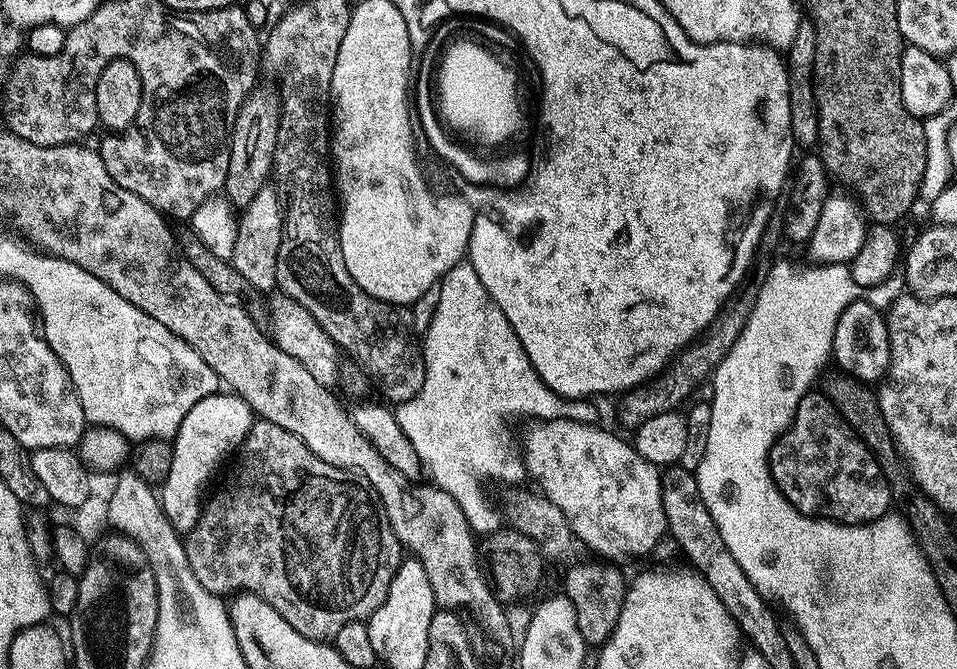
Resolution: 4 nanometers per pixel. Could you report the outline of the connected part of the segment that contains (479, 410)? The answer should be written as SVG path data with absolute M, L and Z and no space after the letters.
M424 380L422 390L418 390L418 394L405 404L395 405L394 413L398 426L414 448L421 469L432 475L429 476L431 483L446 490L446 494L462 506L462 514L466 514L466 522L476 534L498 532L502 527L502 512L500 516L491 498L484 493L488 476L500 484L516 484L526 476L518 440L512 437L512 428L508 425L511 416L537 416L535 419L540 422L576 420L582 424L591 424L596 420L595 403L587 399L565 400L545 387L541 380L537 384L427 384Z

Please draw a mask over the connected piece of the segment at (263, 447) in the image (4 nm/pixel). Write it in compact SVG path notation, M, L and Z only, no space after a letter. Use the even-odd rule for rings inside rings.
M253 419L252 428L244 443L240 445L235 460L236 469L233 470L232 477L225 482L221 492L213 494L212 501L210 496L207 503L201 507L198 522L184 540L184 549L190 558L190 570L194 570L194 578L198 578L198 582L202 582L206 590L217 594L252 592L258 598L270 602L270 606L274 606L274 610L278 610L278 614L282 614L282 618L286 618L286 622L290 622L290 626L294 626L298 634L311 640L331 641L338 634L338 630L346 626L346 622L367 621L368 617L374 614L374 610L382 606L396 567L402 559L401 542L384 516L384 509L380 506L376 491L364 481L363 476L349 472L347 468L330 466L330 462L322 462L322 458L318 458L318 454L314 454L306 446L306 442L302 442L302 438L290 434L290 430L282 430L282 426L274 426L274 422L269 420Z

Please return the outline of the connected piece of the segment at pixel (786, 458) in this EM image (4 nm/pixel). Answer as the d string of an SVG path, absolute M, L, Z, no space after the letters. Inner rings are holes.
M809 391L800 400L791 424L772 443L768 451L768 471L777 490L802 514L821 520L835 520L837 524L870 524L891 509L888 507L892 504L892 492L887 482L880 477L881 467L873 460L865 445L860 442L852 444L853 437L847 434L838 423L835 411L829 407L823 391Z

